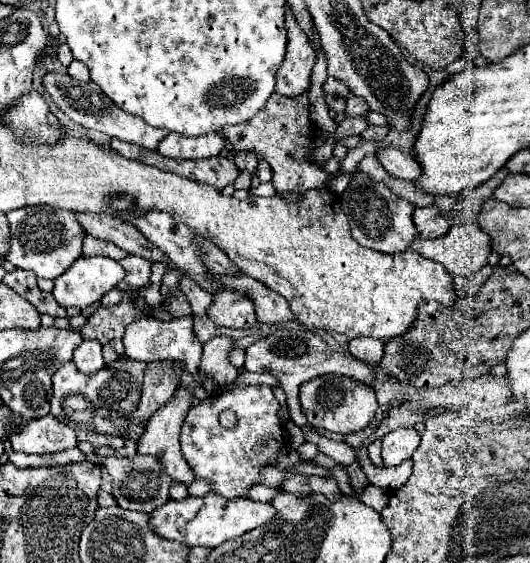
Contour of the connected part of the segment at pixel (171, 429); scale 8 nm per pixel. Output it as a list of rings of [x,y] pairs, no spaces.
[[[175,390],[173,398],[155,412],[155,416],[151,416],[151,420],[145,426],[145,432],[141,434],[141,438],[137,440],[137,454],[149,454],[155,456],[161,466],[163,472],[173,480],[173,482],[181,482],[181,484],[191,484],[193,478],[193,470],[189,470],[189,464],[185,462],[181,448],[179,448],[179,434],[181,434],[181,422],[185,420],[185,414],[191,406],[191,398],[193,394],[189,390]]]

